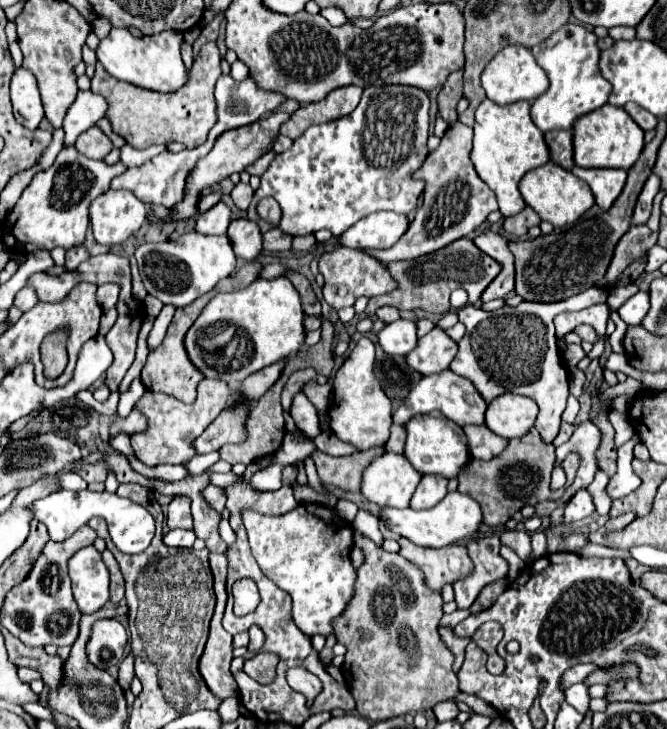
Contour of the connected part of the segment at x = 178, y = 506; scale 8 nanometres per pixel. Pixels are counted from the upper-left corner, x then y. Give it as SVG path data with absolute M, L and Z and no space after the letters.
M176 497L168 507L168 529L192 529L192 515L190 515L190 501L188 497Z

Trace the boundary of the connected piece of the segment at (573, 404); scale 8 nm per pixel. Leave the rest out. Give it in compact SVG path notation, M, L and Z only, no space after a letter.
M570 393L570 395L568 395L566 409L564 409L564 413L562 413L562 421L566 421L566 423L574 423L576 415L578 415L578 399Z

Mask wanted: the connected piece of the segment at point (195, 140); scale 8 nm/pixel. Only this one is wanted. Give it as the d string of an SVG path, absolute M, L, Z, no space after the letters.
M208 41L198 57L194 59L192 77L186 85L182 85L176 93L156 93L148 89L140 89L136 85L128 85L126 81L118 81L110 77L100 63L96 63L96 75L92 79L92 91L100 93L108 101L108 113L114 131L126 139L136 149L144 149L156 143L178 141L188 149L194 149L206 141L208 131L216 123L216 101L214 101L214 85L220 77L220 51L216 41Z

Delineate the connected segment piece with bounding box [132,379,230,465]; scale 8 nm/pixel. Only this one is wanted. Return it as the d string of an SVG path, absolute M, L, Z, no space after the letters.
M202 379L198 383L198 397L192 405L186 405L166 393L146 391L144 397L136 403L136 407L148 417L148 431L140 435L132 435L132 447L136 457L144 465L160 465L160 463L188 463L196 449L192 441L204 433L204 429L220 415L224 405L228 405L230 389L224 381Z

